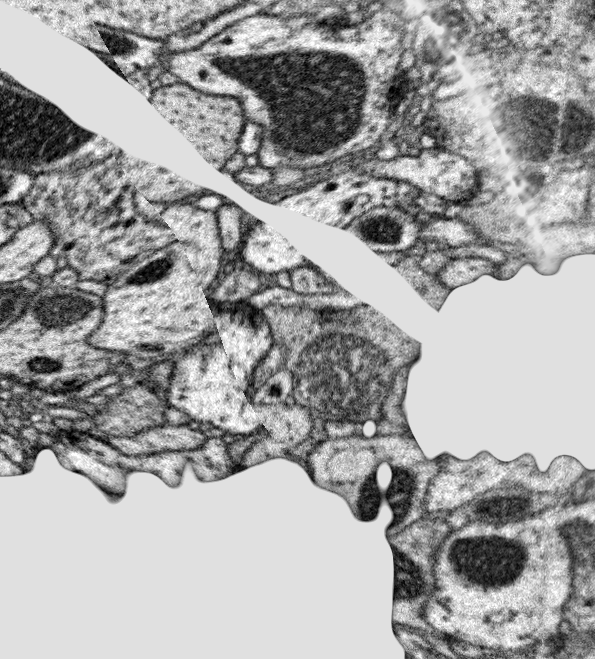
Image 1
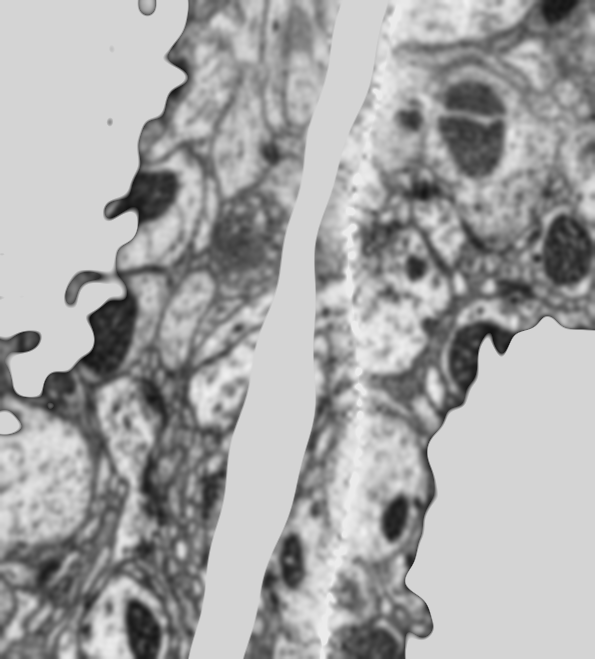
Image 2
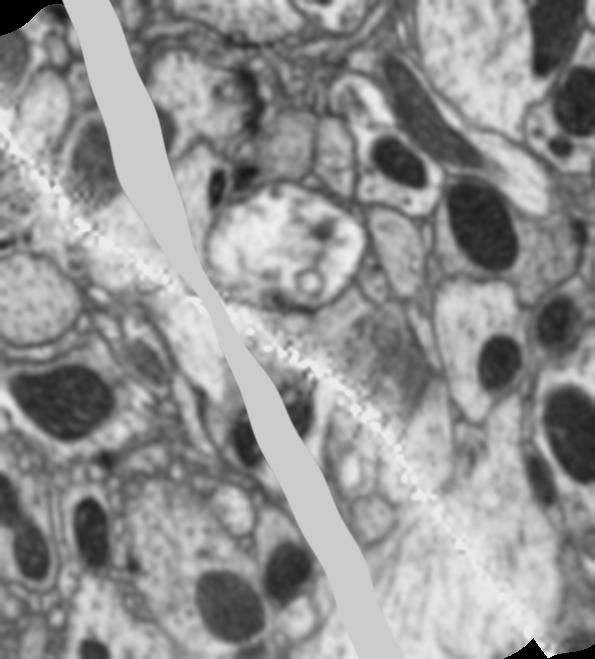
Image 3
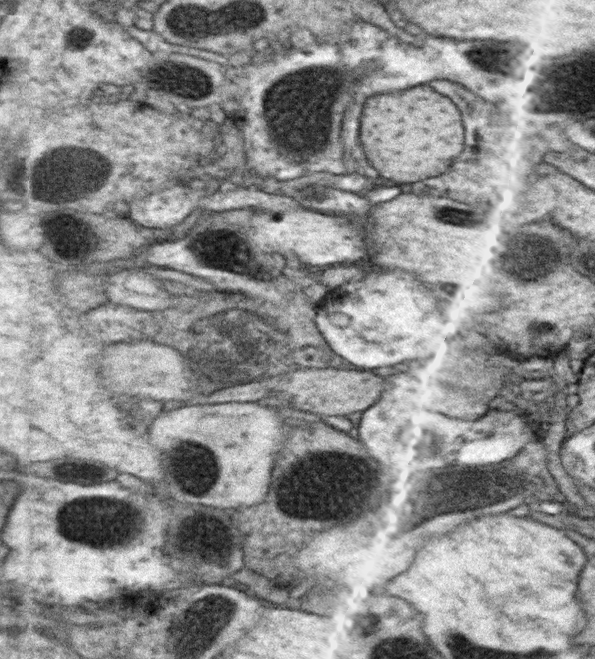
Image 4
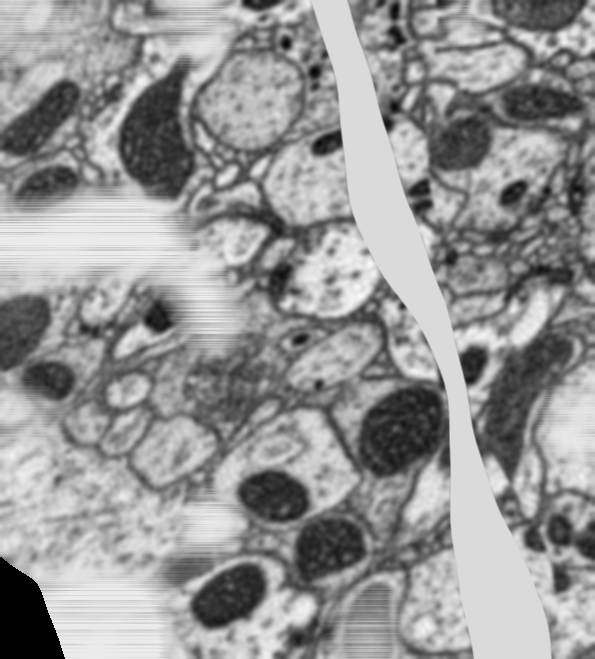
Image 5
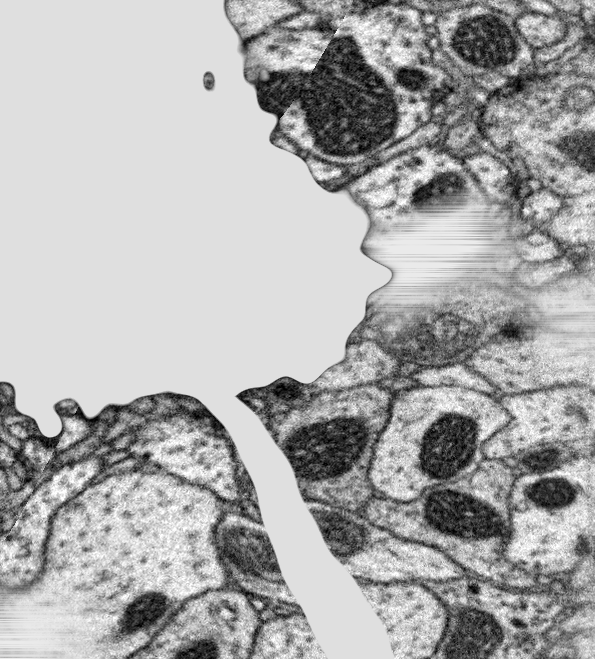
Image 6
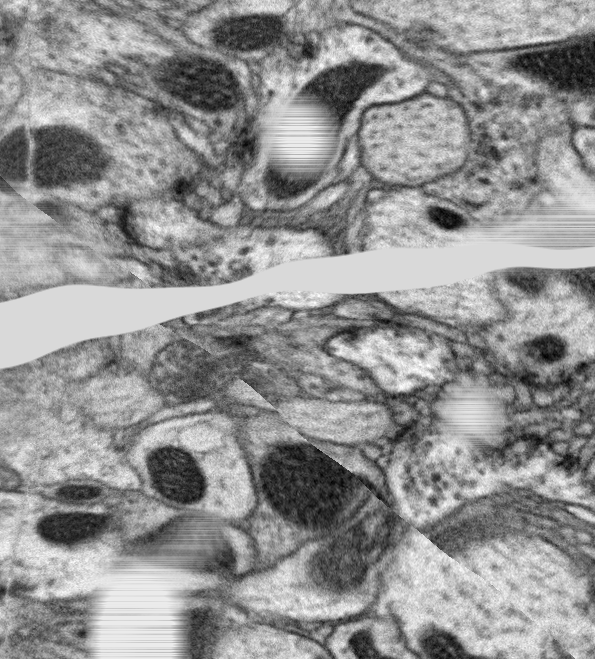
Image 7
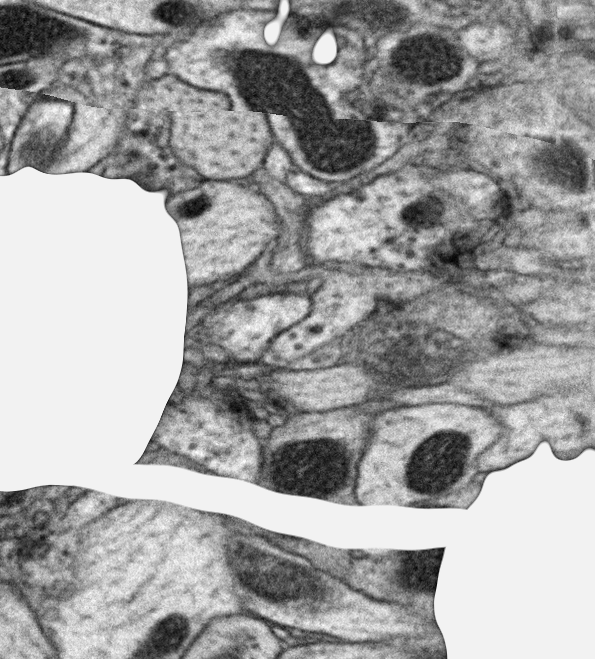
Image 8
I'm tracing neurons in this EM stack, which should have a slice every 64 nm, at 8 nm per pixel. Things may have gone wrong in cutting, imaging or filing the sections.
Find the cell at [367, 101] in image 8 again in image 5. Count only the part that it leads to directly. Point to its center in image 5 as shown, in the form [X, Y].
[142, 146]

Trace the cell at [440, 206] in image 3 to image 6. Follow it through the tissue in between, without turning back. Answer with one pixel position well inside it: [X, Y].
[327, 443]

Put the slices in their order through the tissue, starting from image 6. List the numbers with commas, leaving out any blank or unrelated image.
6, 8, 2, 7, 1, 5, 4, 3

